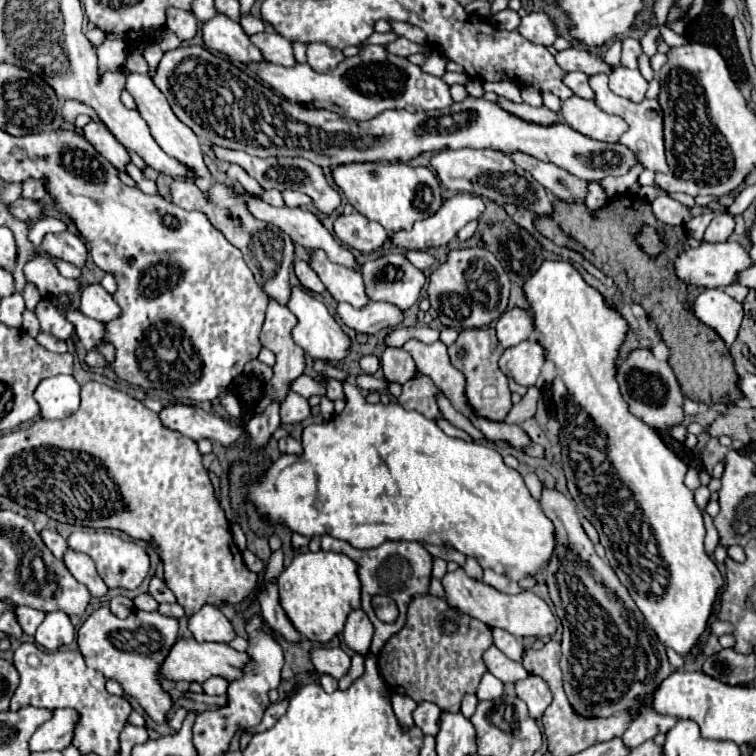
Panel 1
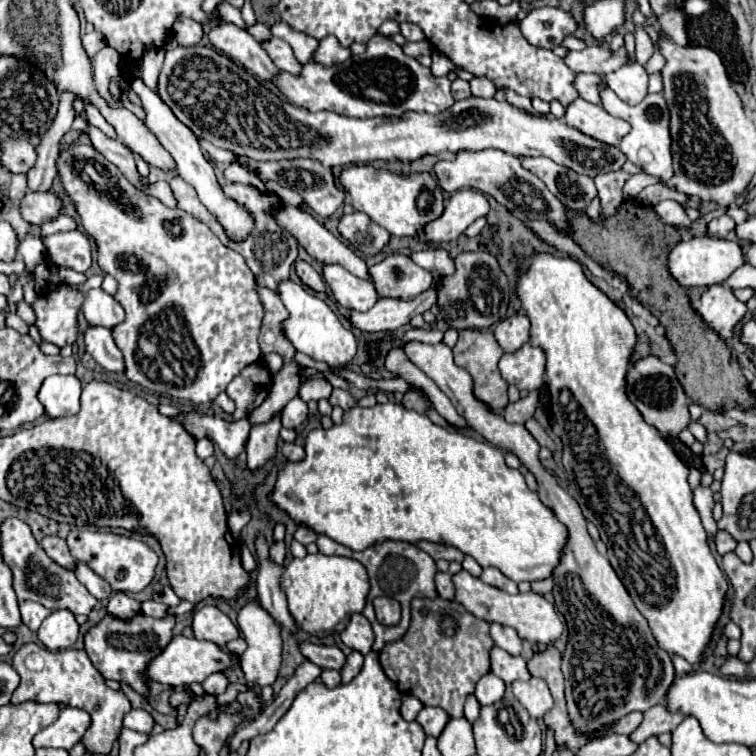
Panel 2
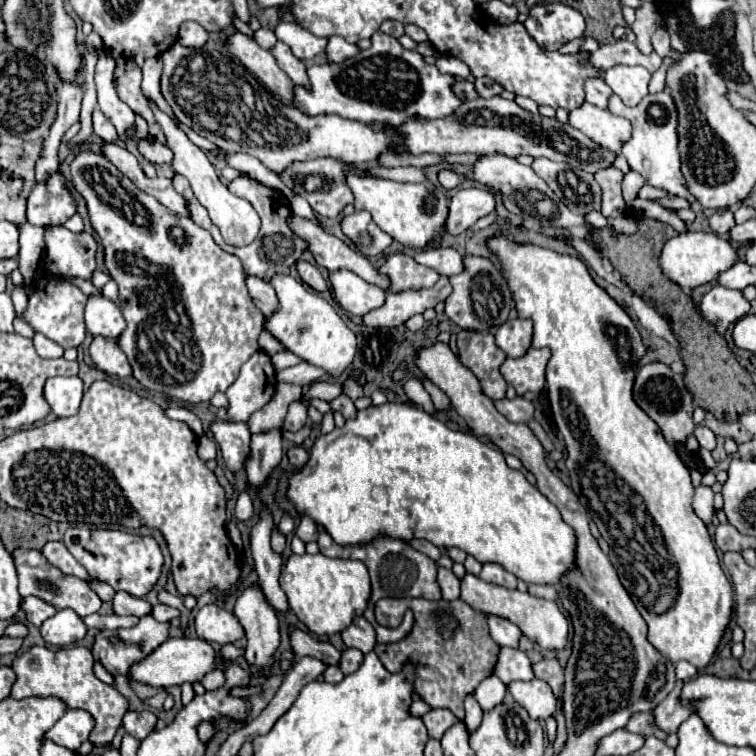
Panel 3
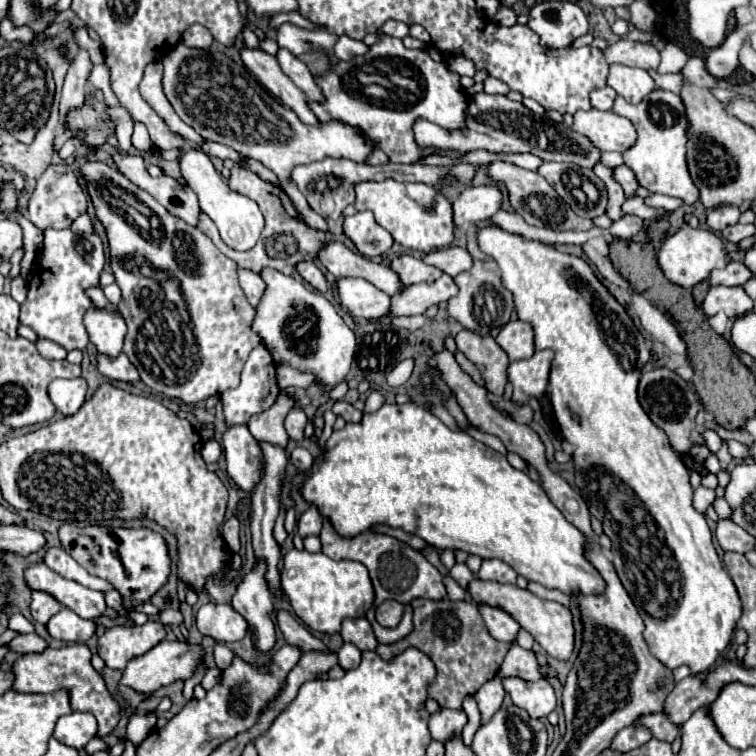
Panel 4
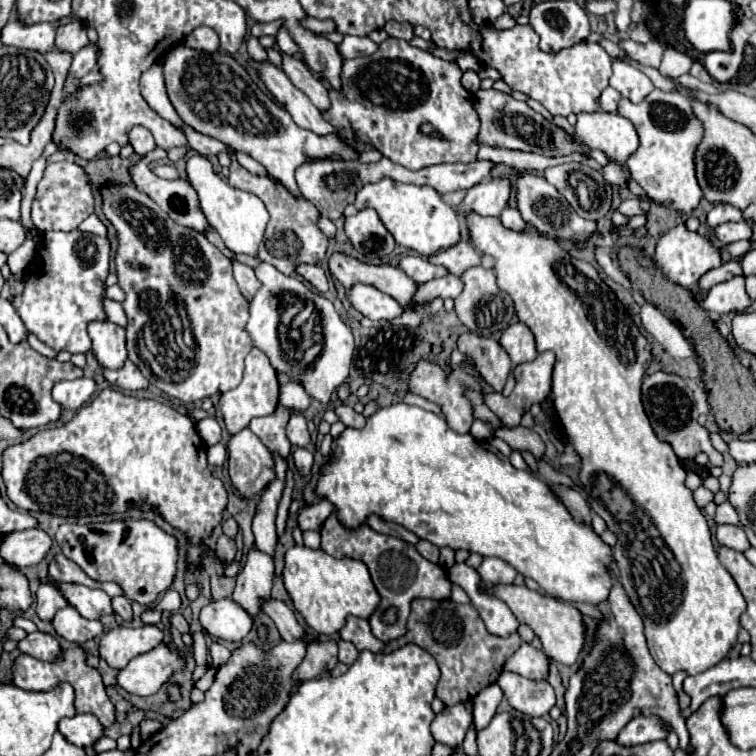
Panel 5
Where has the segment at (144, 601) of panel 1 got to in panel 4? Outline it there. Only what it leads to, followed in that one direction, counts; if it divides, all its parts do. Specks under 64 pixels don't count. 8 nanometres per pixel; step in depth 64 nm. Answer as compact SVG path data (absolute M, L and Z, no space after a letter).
M176 608L160 610L158 616L160 616L160 622L162 622L162 624L180 624L180 622L182 622L182 614L180 614L180 610L176 610Z

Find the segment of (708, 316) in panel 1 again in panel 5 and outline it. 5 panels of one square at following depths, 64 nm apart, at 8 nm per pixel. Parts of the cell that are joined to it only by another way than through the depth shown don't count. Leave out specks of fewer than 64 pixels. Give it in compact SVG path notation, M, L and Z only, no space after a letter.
M742 276L712 286L702 302L706 312L746 312L750 306L752 300L744 290Z

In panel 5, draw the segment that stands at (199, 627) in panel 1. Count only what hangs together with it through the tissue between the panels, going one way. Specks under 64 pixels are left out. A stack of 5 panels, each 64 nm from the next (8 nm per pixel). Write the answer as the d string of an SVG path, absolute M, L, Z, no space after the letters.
M230 598L210 602L200 610L202 628L216 638L240 642L254 626L252 618Z

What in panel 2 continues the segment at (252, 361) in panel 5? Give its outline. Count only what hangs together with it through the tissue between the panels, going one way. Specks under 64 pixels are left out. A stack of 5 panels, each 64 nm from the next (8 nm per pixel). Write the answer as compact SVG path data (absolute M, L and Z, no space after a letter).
M258 360L250 366L246 366L226 388L226 394L236 402L234 418L248 416L254 408L258 408L270 386L270 372L268 368Z

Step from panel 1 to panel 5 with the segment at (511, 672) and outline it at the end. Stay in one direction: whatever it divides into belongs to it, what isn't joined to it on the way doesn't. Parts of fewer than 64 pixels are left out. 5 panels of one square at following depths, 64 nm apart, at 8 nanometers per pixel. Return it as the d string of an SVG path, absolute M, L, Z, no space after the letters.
M522 644L504 664L506 672L516 672L530 680L546 680L548 678L548 656L536 650L532 644Z

